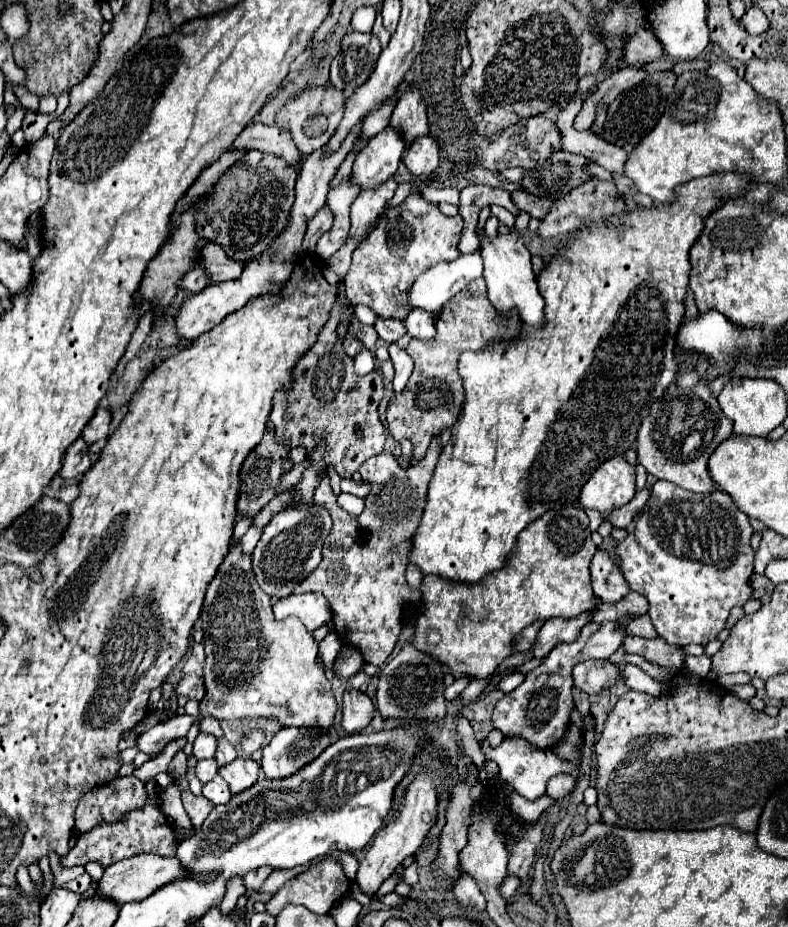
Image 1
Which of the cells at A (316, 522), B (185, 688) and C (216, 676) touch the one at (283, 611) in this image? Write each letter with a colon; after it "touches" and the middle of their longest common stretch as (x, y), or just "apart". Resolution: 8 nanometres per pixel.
A: touches (283, 597)
B: apart
C: touches (288, 618)

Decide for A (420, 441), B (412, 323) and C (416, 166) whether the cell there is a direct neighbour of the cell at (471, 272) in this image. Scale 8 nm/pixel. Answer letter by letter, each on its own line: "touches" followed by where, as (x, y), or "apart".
A: touches (457, 292)
B: touches (423, 310)
C: apart

